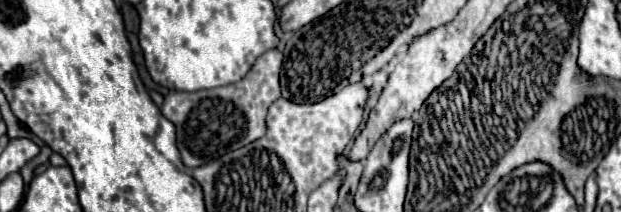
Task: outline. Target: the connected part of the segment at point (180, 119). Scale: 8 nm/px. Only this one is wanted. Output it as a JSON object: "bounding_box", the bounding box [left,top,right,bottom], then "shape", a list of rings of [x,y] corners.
{"bounding_box":[161,49,283,169],"shape":[[[271,49],[255,61],[255,65],[239,83],[193,93],[169,91],[165,95],[161,113],[177,127],[177,147],[181,151],[185,167],[195,169],[221,157],[221,153],[239,149],[241,145],[249,145],[251,141],[263,137],[267,107],[281,97],[279,89],[281,63],[283,63],[281,51]]]}

